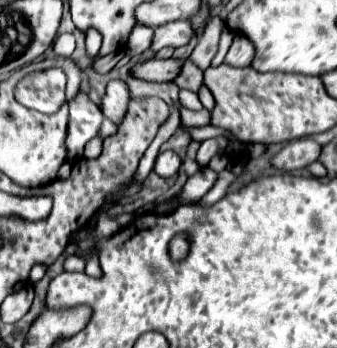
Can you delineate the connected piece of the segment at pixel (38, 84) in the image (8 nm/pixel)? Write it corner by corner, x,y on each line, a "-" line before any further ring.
44,70
28,74
16,88
16,100
38,112
56,112
64,102
66,78
62,70

